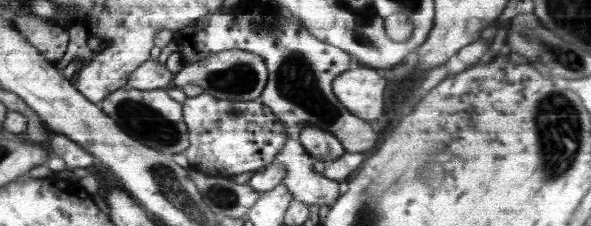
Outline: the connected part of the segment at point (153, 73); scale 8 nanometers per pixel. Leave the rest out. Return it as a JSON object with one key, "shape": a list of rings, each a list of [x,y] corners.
{"shape":[[[154,60],[144,62],[130,76],[125,88],[139,90],[155,90],[172,86],[174,75],[165,64]]]}

